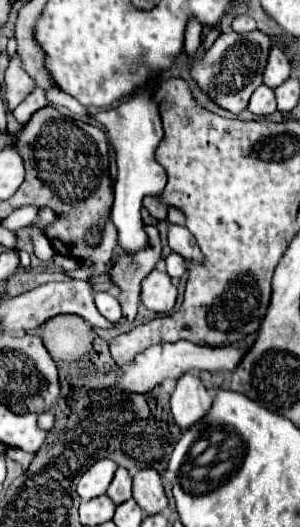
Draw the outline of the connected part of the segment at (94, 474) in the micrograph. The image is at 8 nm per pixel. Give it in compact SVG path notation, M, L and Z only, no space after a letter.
M99 459L93 467L89 467L79 483L77 483L77 493L83 501L89 501L93 497L99 497L99 495L105 495L113 475L117 471L117 463L111 461L111 459Z

